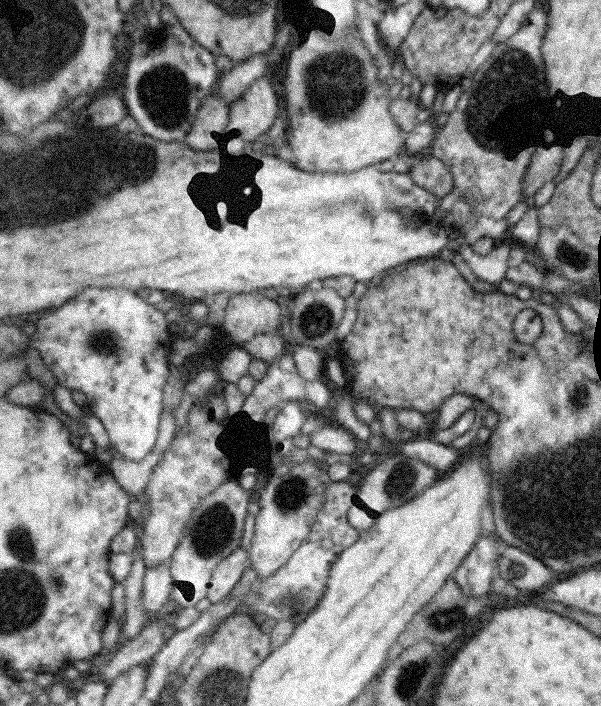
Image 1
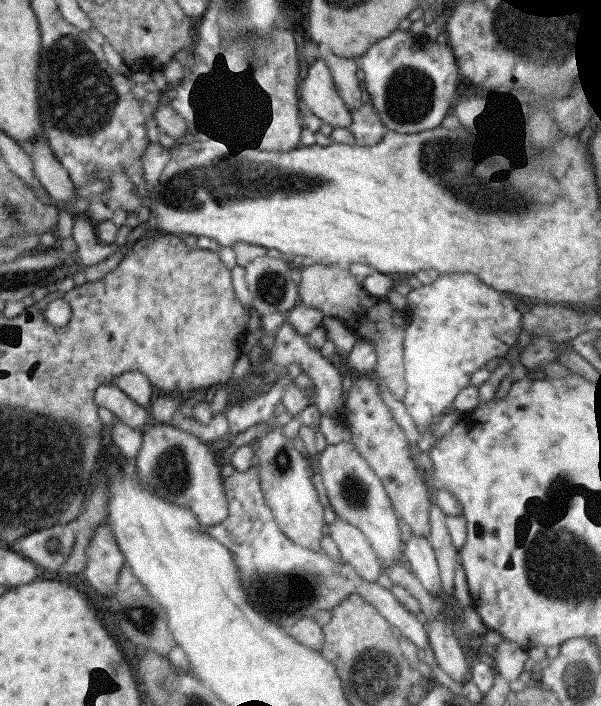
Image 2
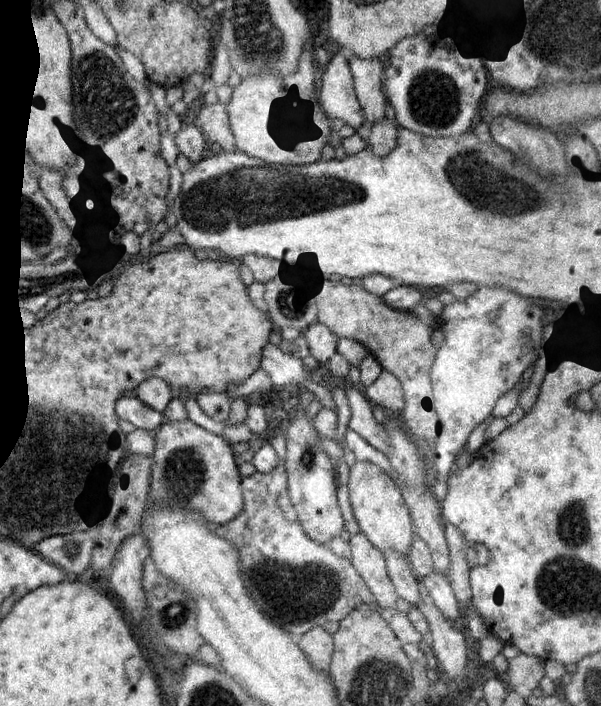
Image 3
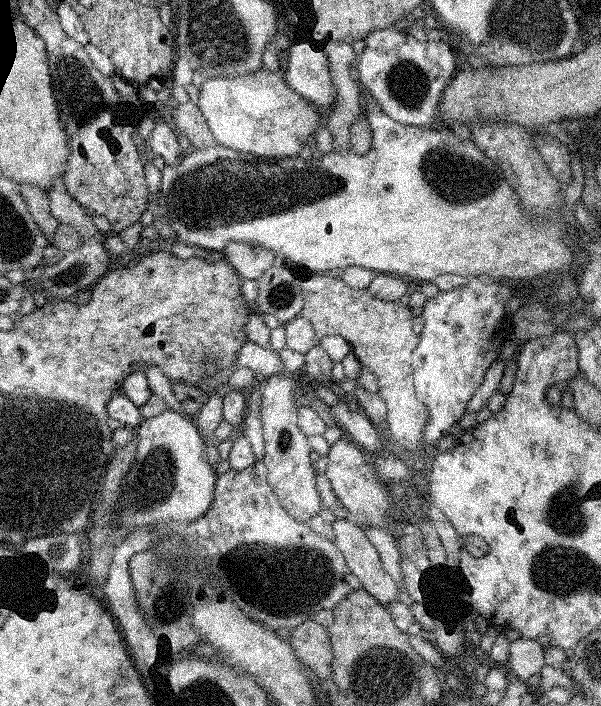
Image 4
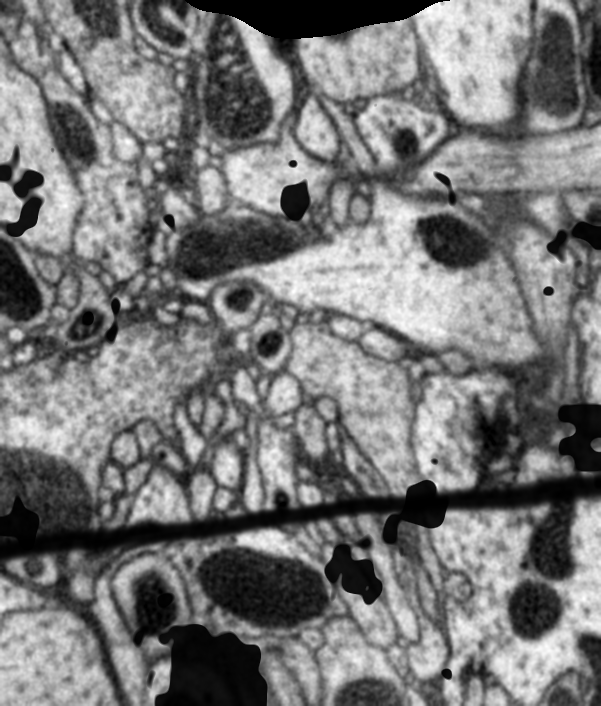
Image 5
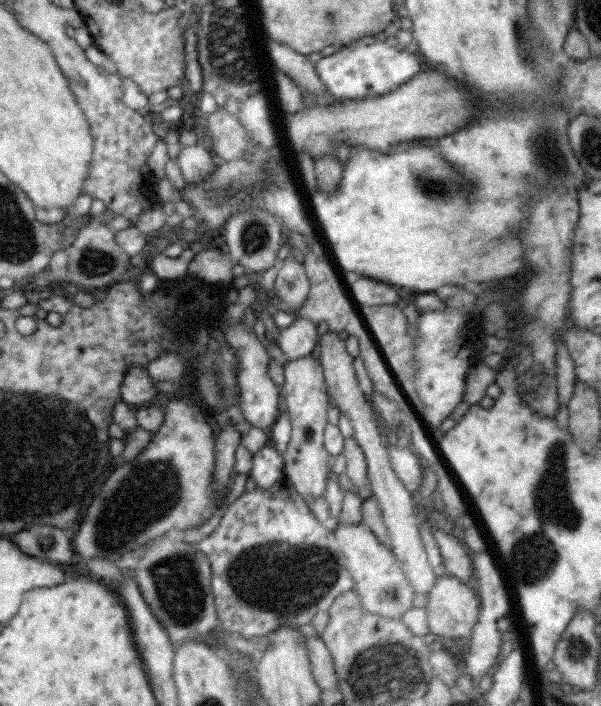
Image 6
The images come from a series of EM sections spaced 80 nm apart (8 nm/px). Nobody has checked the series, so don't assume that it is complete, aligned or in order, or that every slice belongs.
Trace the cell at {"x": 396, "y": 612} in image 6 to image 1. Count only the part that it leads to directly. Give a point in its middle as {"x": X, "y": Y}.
{"x": 232, "y": 566}

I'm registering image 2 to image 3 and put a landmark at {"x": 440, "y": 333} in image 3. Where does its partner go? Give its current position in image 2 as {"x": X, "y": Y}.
{"x": 414, "y": 316}

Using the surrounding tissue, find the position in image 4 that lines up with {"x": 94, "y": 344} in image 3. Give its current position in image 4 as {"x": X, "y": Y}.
{"x": 78, "y": 345}

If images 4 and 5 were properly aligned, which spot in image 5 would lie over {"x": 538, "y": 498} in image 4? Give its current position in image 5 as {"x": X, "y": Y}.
{"x": 521, "y": 534}

